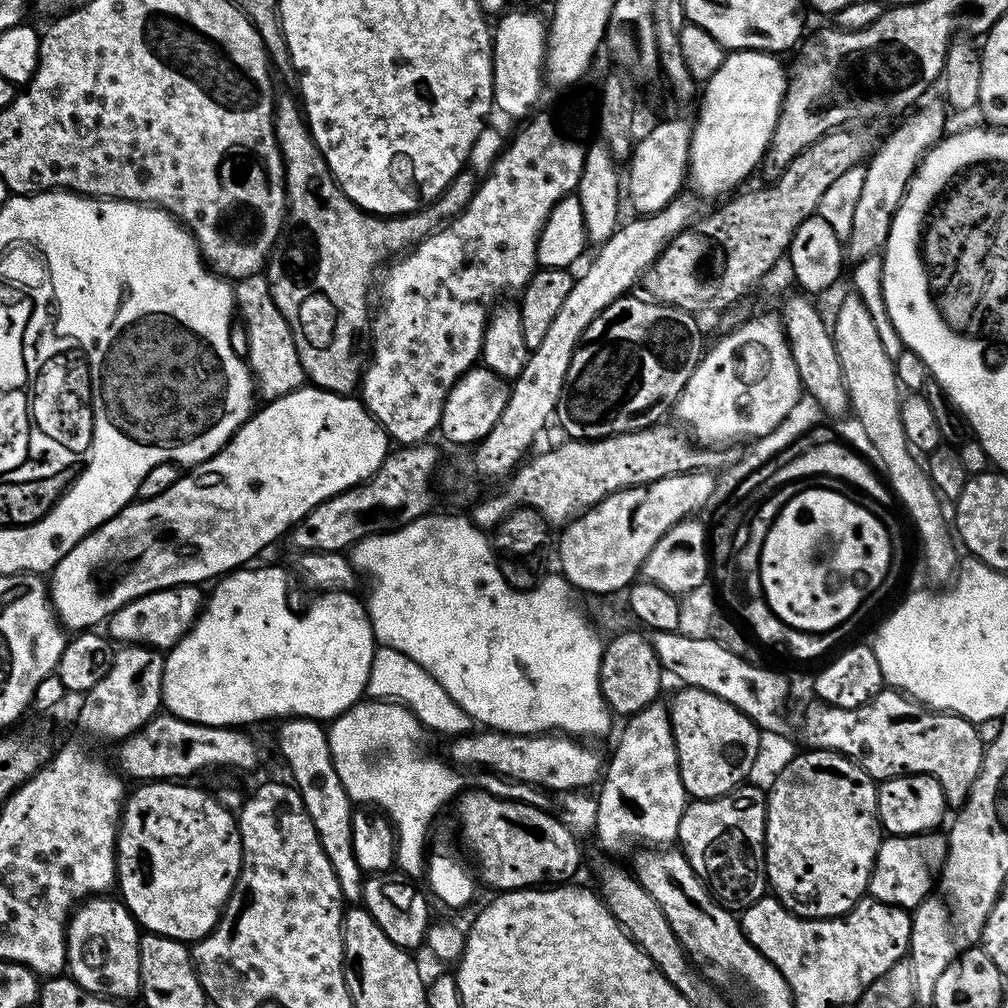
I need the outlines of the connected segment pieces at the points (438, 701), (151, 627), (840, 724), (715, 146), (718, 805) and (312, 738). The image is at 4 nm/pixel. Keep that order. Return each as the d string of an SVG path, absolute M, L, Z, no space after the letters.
M377 647L370 662L366 692L373 700L390 700L394 704L404 705L429 733L441 732L447 738L455 738L473 731L472 716L466 714L466 710L462 710L462 706L458 706L458 702L454 702L454 698L442 690L440 683L422 666L418 666L418 662L414 662L414 658L406 658L402 650Z
M179 584L134 598L106 621L106 632L117 645L144 644L148 648L167 650L175 646L196 623L205 603L205 593L194 584Z
M881 690L873 700L867 700L857 708L833 708L831 704L815 702L800 716L796 732L804 743L805 749L824 748L827 752L838 752L847 756L866 775L877 782L892 780L896 776L915 774L929 776L942 786L944 802L949 809L958 810L966 802L974 786L974 778L984 765L985 745L980 737L980 730L971 720L954 716L950 712L934 712L917 704L911 696L895 690Z
M729 51L722 66L718 66L718 74L703 85L698 100L700 113L694 116L688 155L690 184L702 195L727 197L741 187L739 184L755 168L761 167L772 135L776 133L780 107L788 88L786 68L780 65L780 60L779 55L771 52Z
M748 787L735 788L713 800L693 799L685 806L680 823L678 844L684 857L708 891L728 906L747 906L766 892L764 831L768 801L765 789Z
M289 716L281 719L279 724L276 748L280 751L281 758L288 762L288 768L292 771L291 783L300 791L300 797L306 806L306 814L310 814L310 822L314 822L314 830L318 830L318 842L322 842L322 850L326 850L326 858L330 858L330 866L338 878L340 894L345 901L359 901L364 894L366 876L358 866L358 858L354 858L352 841L354 802L346 794L342 778L338 778L334 770L325 725L321 721L311 720L305 716Z

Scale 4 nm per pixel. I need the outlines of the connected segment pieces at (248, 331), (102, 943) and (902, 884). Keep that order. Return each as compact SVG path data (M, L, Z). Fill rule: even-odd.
M267 275L247 276L234 284L234 308L238 320L244 323L244 340L248 343L246 363L254 381L254 392L261 401L277 400L305 387L306 377L298 358L298 346L294 346L294 334L290 334L290 322L282 318L282 310L274 306Z
M101 894L79 905L68 918L67 975L90 994L123 1002L140 996L140 938L142 929L123 900Z
M939 831L922 832L919 836L893 836L881 839L880 849L872 867L872 877L868 879L868 892L871 899L887 904L897 904L905 910L915 909L929 892L933 891L934 881L944 867L948 853L948 842Z

